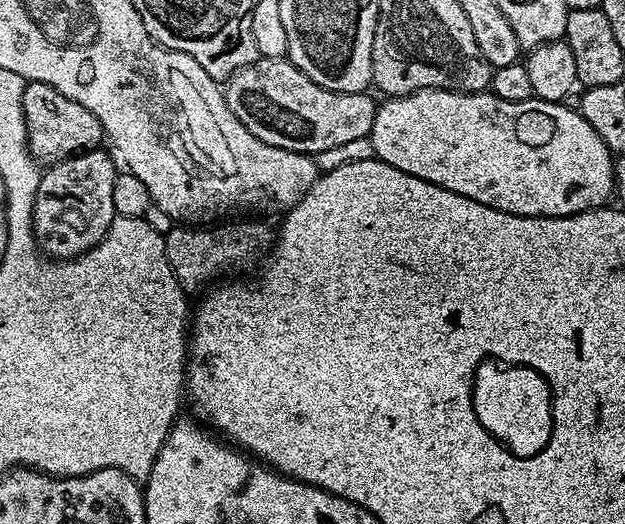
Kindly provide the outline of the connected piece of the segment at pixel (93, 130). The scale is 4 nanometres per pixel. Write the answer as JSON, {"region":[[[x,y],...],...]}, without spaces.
{"region":[[[27,83],[22,94],[22,112],[26,120],[28,150],[37,163],[45,167],[83,154],[85,150],[99,147],[105,141],[104,129],[102,124],[98,124],[98,116],[82,108],[82,104],[70,100],[70,96],[62,96],[62,92],[50,88],[50,84]]]}

